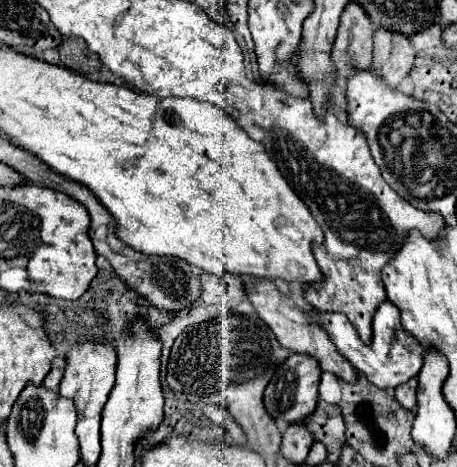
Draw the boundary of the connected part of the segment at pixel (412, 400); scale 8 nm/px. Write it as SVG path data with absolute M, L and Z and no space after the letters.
M412 378L412 380L408 380L408 384L402 384L400 388L396 388L396 400L408 410L412 410L416 406L416 378Z

